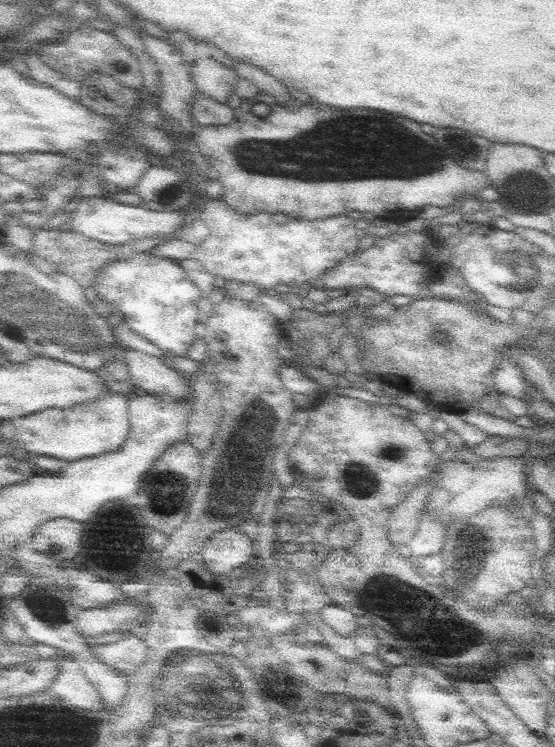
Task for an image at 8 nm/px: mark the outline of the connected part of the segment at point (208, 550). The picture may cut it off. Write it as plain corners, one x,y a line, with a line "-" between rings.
233,526
212,535
199,556
213,575
229,575
234,568
247,566
254,561
255,541
238,526

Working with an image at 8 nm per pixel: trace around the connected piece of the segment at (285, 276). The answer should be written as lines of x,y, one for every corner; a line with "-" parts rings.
209,199
206,208
202,206
196,214
203,220
209,235
200,245
188,243
177,236
170,240
160,242
150,254
174,261
188,258
200,260
206,271
212,276
223,278
226,283
237,281
240,283
254,282
263,291
271,293
278,284
285,284
295,288
308,282
318,283
326,272
338,267
342,260
351,254
358,252
361,238
356,235
355,221
348,214
329,216
328,218
306,220
289,218
282,224
276,223
268,212
257,212
245,215
236,212
224,199

